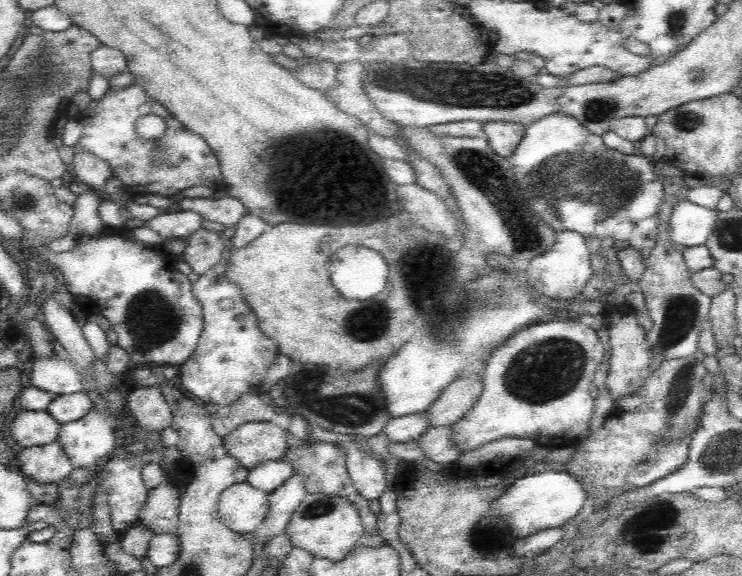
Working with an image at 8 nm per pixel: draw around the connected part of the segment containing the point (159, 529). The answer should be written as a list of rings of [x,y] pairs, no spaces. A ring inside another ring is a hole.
[[[166,480],[150,489],[144,506],[138,511],[138,523],[156,534],[176,533],[180,496],[178,487]]]

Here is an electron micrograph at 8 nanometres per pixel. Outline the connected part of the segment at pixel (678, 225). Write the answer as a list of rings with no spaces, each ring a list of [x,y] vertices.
[[[688,199],[679,201],[671,214],[670,237],[682,249],[704,245],[718,222],[718,212]]]

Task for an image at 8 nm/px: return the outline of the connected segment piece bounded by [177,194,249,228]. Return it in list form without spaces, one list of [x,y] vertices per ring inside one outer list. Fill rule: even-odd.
[[[226,195],[223,198],[182,198],[177,202],[181,210],[193,210],[203,220],[218,222],[226,228],[235,227],[240,220],[249,214],[248,209],[238,198]]]

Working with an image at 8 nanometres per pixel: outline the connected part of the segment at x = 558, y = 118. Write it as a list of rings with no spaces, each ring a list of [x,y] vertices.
[[[562,112],[533,121],[513,155],[511,162],[518,180],[518,192],[534,204],[534,214],[556,230],[578,232],[583,237],[614,236],[620,242],[628,240],[630,246],[639,252],[655,246],[659,234],[659,210],[664,204],[664,187],[653,161],[644,155],[638,152],[629,155],[608,148],[601,136],[592,134],[576,117]]]

